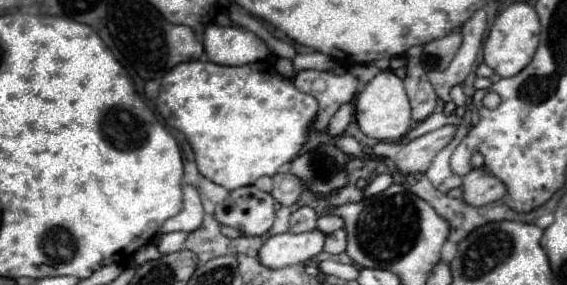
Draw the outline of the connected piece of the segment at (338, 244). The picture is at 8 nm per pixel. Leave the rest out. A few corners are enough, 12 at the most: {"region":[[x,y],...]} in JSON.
{"region":[[344,230],[328,234],[324,250],[342,254],[346,250]]}

